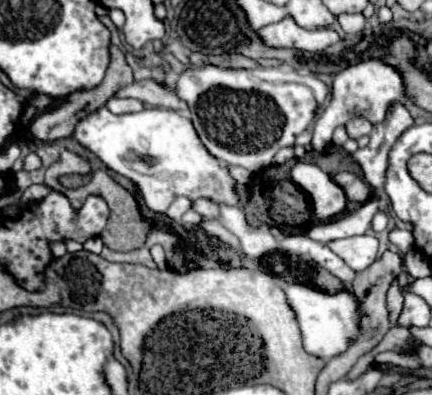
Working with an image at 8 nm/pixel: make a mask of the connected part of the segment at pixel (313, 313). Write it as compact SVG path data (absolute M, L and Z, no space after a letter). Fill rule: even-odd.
M290 285L286 289L288 295L288 303L292 305L292 309L296 311L300 329L302 329L302 341L304 341L304 349L320 359L332 359L342 355L344 351L348 351L348 347L362 335L360 329L360 299L342 289L336 293L326 293L314 287L304 287L304 285Z

